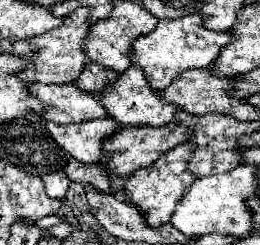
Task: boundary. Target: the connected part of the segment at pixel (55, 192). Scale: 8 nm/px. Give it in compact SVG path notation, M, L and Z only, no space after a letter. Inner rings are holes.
M56 171L56 173L44 175L42 181L46 185L48 197L52 197L52 199L64 199L64 195L68 191L68 185L70 185L70 181L66 179L66 175L62 175L60 171Z

